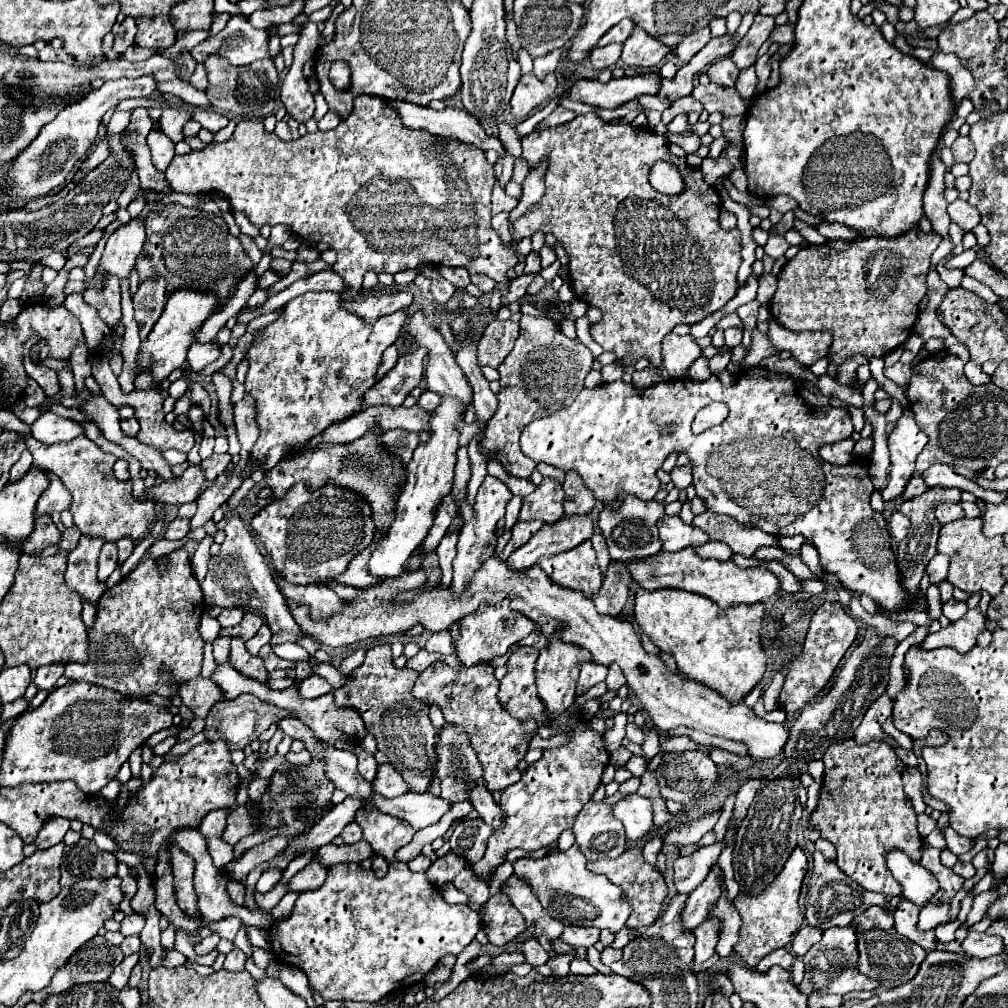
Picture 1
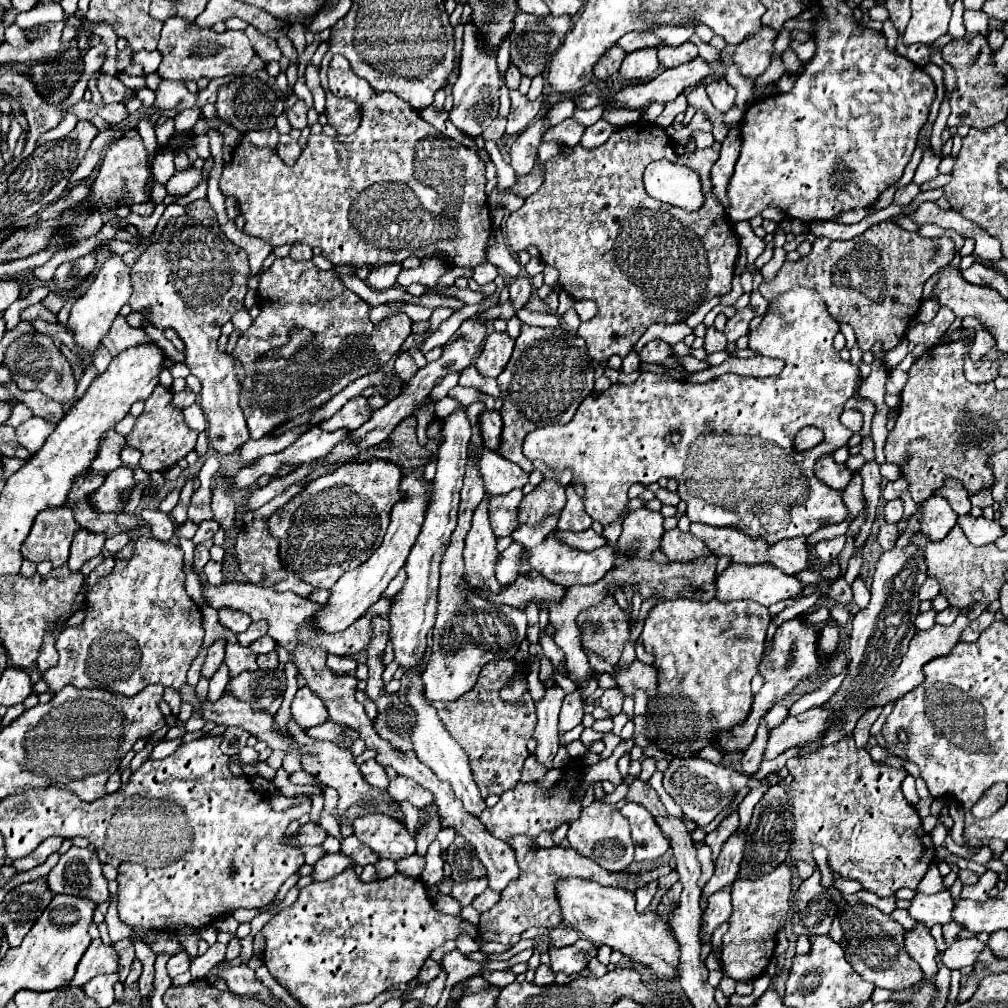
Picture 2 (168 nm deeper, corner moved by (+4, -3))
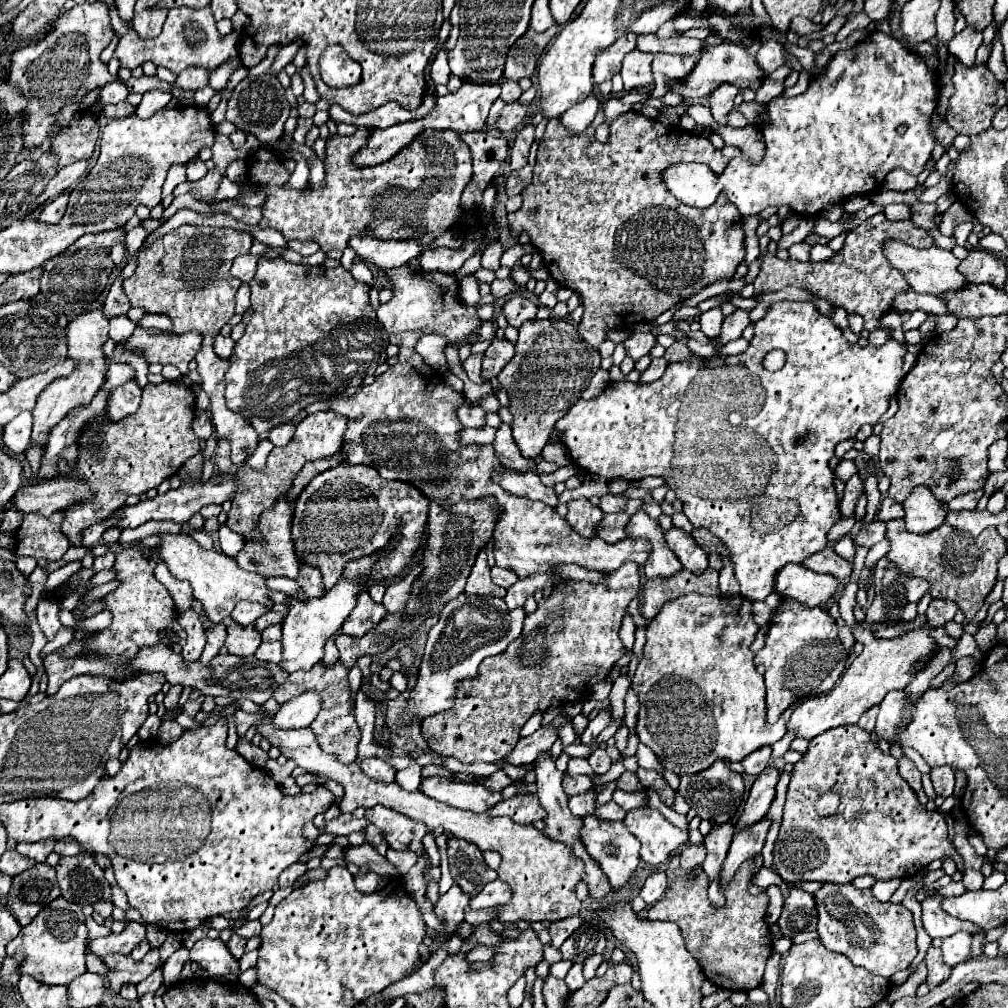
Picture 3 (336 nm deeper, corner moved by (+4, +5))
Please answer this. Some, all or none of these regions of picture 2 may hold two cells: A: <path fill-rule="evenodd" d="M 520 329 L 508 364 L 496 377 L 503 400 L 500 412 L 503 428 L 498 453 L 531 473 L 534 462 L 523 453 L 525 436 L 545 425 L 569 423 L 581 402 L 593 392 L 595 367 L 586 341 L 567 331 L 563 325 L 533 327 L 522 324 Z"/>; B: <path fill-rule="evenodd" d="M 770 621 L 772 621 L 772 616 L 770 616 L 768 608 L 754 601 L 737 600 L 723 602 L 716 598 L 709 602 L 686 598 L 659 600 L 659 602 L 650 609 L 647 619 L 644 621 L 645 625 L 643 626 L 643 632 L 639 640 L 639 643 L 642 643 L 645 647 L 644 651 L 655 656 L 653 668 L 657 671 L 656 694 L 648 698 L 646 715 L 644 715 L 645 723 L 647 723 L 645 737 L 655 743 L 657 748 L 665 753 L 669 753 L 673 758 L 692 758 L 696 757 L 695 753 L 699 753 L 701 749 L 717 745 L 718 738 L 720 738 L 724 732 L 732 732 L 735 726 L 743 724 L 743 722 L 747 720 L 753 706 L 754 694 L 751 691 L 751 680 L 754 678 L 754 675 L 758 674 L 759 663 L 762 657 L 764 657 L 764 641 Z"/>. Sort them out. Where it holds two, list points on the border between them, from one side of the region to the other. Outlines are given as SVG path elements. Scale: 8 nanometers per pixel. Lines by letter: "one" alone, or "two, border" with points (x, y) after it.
A: one
B: one

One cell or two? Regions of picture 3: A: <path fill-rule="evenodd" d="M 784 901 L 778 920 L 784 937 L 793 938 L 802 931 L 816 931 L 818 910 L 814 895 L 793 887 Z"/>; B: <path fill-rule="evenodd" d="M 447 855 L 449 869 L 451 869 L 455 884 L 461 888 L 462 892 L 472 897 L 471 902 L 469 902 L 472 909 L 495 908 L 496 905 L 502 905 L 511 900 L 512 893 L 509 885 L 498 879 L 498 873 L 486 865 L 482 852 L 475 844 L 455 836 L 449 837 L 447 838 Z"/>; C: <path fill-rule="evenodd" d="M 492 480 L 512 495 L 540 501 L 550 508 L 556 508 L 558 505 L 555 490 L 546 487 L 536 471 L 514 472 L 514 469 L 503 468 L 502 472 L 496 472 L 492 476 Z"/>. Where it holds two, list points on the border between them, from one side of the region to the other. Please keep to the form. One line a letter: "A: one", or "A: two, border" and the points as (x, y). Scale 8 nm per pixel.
A: one
B: two, border (497, 878), (487, 883), (472, 898)
C: one

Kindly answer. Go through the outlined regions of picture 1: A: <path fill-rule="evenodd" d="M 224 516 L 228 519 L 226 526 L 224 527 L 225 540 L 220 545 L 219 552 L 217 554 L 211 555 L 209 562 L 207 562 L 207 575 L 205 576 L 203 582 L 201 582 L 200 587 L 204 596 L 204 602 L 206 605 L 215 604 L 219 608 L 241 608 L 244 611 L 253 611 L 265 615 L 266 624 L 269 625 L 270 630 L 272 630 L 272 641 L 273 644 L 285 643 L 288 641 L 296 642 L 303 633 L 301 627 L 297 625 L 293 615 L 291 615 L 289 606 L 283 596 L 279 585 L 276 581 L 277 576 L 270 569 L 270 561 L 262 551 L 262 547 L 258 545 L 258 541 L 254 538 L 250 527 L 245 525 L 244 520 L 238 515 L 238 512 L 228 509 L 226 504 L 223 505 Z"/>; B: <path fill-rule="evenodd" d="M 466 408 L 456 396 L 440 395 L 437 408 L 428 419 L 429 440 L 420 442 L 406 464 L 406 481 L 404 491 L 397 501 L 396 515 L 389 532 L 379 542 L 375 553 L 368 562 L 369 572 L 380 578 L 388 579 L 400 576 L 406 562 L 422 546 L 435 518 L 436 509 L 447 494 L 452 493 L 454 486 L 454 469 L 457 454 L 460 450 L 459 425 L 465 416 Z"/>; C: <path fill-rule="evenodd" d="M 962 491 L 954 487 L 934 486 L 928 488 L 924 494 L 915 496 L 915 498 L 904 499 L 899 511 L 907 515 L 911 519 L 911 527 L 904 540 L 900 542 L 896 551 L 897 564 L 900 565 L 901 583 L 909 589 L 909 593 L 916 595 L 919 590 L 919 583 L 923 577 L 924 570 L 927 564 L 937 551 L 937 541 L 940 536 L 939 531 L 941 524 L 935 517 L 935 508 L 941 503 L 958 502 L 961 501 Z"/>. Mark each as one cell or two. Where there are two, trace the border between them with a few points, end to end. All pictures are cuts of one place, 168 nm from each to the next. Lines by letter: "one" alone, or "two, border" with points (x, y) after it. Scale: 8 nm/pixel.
A: one
B: one
C: one

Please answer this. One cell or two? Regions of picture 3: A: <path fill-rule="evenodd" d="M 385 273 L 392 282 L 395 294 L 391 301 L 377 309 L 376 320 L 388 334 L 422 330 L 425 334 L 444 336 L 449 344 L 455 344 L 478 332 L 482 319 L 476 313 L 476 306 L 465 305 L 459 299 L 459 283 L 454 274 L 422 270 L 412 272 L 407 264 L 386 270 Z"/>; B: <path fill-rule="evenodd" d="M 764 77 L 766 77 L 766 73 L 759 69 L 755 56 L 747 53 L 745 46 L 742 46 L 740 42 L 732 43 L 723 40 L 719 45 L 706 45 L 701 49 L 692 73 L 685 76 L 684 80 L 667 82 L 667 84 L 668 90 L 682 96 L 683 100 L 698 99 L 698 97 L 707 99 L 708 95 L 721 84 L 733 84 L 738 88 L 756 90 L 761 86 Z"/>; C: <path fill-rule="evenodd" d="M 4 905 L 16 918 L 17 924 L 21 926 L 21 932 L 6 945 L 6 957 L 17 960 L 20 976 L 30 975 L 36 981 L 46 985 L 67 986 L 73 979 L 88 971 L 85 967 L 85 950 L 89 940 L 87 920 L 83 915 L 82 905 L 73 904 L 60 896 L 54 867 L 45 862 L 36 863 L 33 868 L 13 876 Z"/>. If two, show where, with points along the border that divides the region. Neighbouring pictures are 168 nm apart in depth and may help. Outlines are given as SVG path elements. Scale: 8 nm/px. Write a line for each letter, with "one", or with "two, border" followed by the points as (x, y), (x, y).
A: one
B: one
C: two, border (60, 896), (51, 900), (30, 922), (21, 928)

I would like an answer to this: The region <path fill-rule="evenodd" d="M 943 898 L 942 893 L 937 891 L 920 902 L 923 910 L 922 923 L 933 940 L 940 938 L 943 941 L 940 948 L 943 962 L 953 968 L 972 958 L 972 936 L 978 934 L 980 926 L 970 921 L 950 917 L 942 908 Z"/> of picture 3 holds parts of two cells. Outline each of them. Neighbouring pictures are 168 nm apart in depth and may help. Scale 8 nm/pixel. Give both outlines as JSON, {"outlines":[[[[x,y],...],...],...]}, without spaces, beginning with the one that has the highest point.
{"outlines":[[[[937,891],[934,895],[929,895],[929,897],[920,902],[923,910],[922,923],[928,935],[933,940],[937,938],[943,940],[943,938],[953,936],[957,932],[970,933],[972,936],[973,934],[978,934],[980,926],[974,925],[970,921],[950,917],[942,908],[943,898],[942,893]]],[[[957,932],[953,936],[943,938],[942,949],[943,962],[950,965],[951,968],[955,965],[970,961],[972,935],[965,932]]]]}

